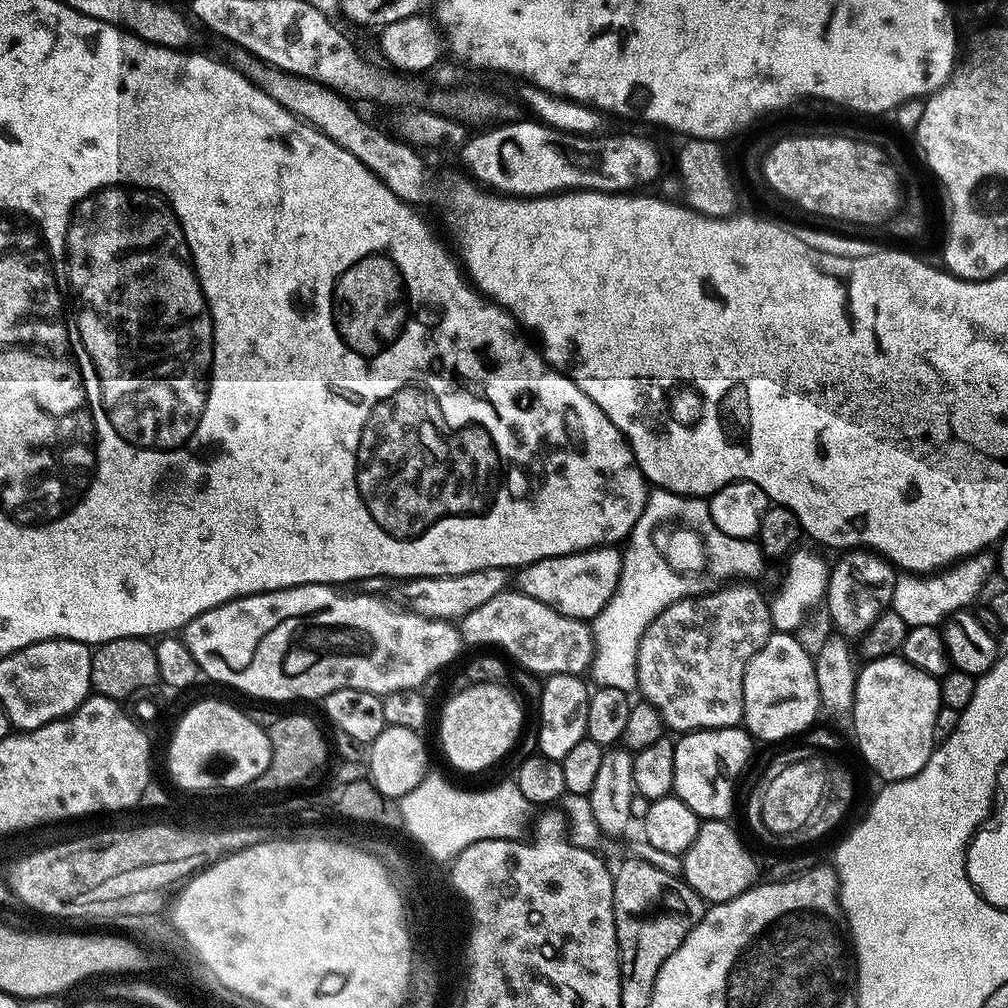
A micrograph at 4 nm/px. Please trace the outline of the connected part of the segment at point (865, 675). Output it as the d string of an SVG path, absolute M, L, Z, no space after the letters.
M899 655L868 660L865 665L856 674L856 693L850 717L860 756L881 776L881 781L905 780L926 766L937 743L934 718L938 718L942 707L940 681L910 666L910 662Z

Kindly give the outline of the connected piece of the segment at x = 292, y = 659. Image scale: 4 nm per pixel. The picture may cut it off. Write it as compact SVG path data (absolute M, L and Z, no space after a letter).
M303 584L293 588L283 588L277 592L260 592L256 596L237 596L235 600L226 602L214 610L206 610L198 614L182 629L184 645L194 654L194 662L198 662L201 673L209 676L216 684L225 684L228 688L237 688L248 696L257 696L260 700L316 700L323 701L334 690L349 688L350 690L366 690L370 694L383 697L394 690L418 688L430 674L444 670L444 667L459 654L462 649L462 637L455 623L426 617L417 610L395 608L387 604L380 596L371 596L368 592L348 592L330 584Z

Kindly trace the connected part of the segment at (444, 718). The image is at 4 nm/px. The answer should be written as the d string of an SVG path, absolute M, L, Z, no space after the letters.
M503 683L468 684L445 702L440 712L440 744L445 758L458 771L480 772L498 763L515 746L524 724L524 712L520 709L521 701L504 687Z

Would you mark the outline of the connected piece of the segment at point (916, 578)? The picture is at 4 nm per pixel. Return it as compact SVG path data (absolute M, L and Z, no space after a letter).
M988 552L965 557L952 567L939 573L921 576L918 574L899 575L895 582L894 594L890 605L909 627L938 626L945 617L956 611L967 609L978 596L991 572L995 571L995 557Z

